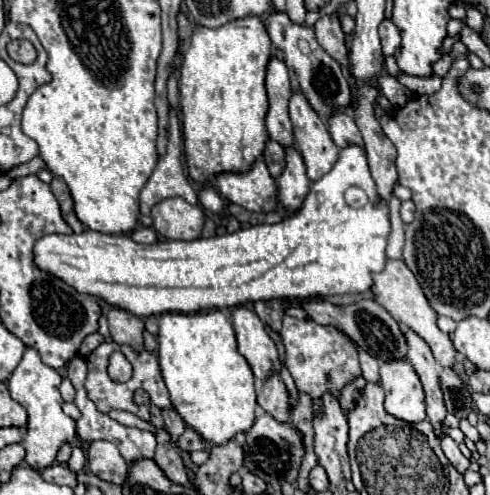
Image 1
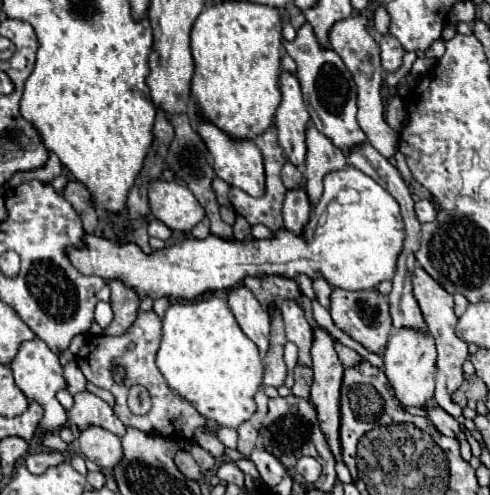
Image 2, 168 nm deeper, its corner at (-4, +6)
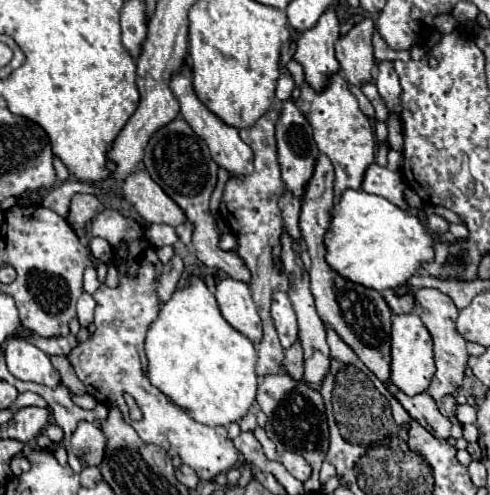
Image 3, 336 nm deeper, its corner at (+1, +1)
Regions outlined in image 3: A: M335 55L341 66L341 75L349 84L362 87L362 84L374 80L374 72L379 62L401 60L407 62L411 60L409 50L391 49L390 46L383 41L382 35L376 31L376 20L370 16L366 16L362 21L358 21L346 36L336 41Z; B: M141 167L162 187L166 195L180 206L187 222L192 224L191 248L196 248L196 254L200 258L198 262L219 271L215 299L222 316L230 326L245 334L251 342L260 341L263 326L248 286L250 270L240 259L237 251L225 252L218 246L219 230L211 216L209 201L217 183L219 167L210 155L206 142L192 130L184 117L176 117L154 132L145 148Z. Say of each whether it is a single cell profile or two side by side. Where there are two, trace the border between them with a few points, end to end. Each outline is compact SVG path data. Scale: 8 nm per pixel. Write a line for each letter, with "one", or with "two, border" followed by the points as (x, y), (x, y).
A: two, border (375, 29), (372, 32), (372, 53), (376, 64)
B: two, border (220, 275), (229, 275), (247, 283)

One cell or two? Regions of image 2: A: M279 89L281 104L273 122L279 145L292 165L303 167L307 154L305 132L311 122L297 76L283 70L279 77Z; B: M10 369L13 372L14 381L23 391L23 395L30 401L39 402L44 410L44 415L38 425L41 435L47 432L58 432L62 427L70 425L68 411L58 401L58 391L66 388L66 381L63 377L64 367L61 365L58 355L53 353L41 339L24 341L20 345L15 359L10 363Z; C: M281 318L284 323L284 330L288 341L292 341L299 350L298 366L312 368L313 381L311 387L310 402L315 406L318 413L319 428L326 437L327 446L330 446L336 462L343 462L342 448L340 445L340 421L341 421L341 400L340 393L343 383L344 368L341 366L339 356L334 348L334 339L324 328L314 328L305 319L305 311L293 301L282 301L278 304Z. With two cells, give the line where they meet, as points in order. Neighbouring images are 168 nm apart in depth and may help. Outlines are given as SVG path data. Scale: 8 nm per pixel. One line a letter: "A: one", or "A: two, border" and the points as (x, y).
A: one
B: one
C: two, border (314, 328), (313, 340), (310, 346), (312, 367)

